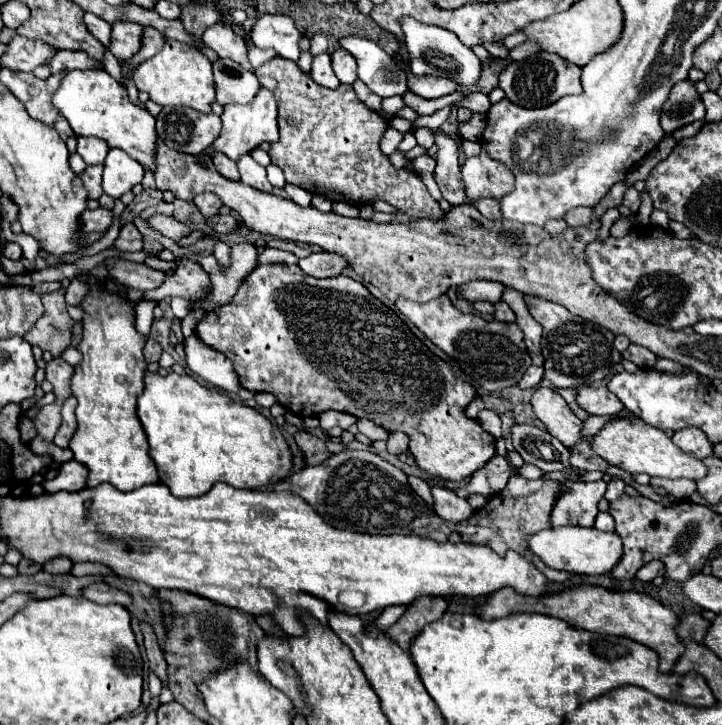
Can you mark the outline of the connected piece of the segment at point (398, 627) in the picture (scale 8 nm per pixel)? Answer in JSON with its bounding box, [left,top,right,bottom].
[388,598,450,650]

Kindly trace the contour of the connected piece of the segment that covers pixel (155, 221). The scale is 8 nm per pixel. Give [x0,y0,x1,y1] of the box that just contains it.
[148,214,192,242]

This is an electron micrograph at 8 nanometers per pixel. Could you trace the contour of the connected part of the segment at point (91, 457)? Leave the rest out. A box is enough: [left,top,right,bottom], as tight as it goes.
[70,276,158,490]

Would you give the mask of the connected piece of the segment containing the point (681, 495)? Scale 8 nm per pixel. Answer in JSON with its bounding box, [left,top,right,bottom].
[650,477,697,501]

